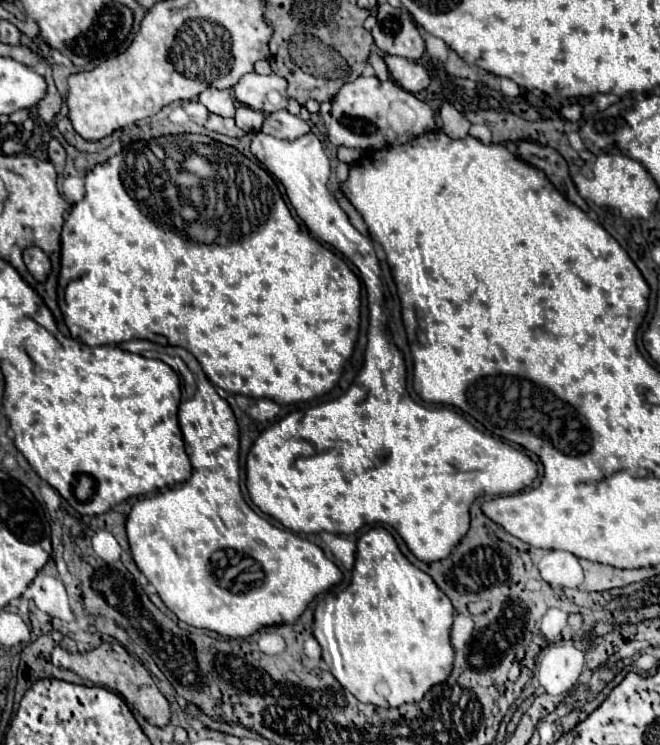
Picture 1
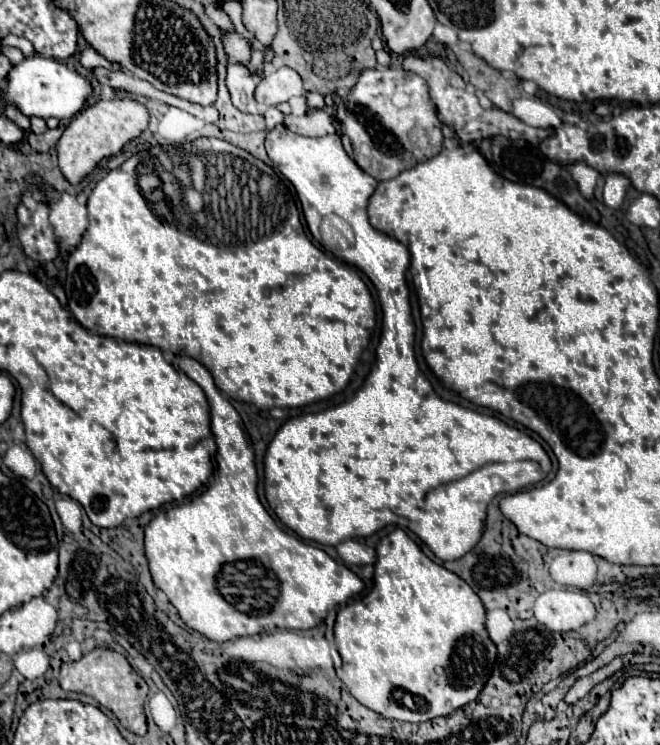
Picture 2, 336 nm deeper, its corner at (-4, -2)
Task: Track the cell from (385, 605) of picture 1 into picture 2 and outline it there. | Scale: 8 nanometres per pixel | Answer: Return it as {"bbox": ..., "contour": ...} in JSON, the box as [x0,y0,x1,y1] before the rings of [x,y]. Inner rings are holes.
{"bbox":[334,529,496,723],"contour":[[[394,529],[390,535],[382,537],[378,547],[376,547],[376,565],[374,565],[374,587],[368,595],[364,595],[360,601],[354,601],[346,607],[342,607],[338,611],[335,625],[334,625],[334,643],[340,657],[342,659],[342,666],[337,670],[338,677],[346,683],[346,687],[350,689],[350,693],[362,703],[366,705],[368,709],[380,713],[382,717],[386,719],[396,719],[396,721],[412,721],[412,723],[418,723],[418,721],[428,721],[428,719],[434,719],[434,717],[440,717],[440,715],[448,715],[452,713],[454,709],[474,701],[478,697],[478,693],[482,691],[488,675],[490,675],[490,665],[494,663],[494,657],[496,657],[496,647],[494,643],[488,639],[486,635],[486,629],[484,629],[484,617],[486,617],[486,609],[482,605],[482,601],[478,599],[478,595],[454,573],[450,573],[448,569],[444,569],[442,565],[436,565],[434,561],[430,561],[422,549],[402,531],[402,529]],[[404,693],[410,693],[414,697],[414,701],[418,703],[416,709],[410,709],[402,703],[402,697]]]}

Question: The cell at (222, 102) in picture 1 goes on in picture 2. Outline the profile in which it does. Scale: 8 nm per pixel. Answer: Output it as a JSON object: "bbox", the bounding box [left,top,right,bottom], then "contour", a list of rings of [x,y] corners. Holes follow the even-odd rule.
{"bbox":[226,65,262,113],"contour":[[[228,65],[226,71],[226,87],[232,97],[232,105],[242,113],[258,113],[258,105],[254,101],[254,89],[262,77],[252,75],[244,65]]]}

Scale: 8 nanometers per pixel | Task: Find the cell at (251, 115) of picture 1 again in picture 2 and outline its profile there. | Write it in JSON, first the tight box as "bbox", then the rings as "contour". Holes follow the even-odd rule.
{"bbox":[264,107,284,129],"contour":[[[268,107],[268,109],[264,111],[264,117],[266,117],[266,127],[268,127],[268,129],[272,129],[274,125],[278,125],[278,123],[284,121],[284,115],[282,115],[276,107]]]}

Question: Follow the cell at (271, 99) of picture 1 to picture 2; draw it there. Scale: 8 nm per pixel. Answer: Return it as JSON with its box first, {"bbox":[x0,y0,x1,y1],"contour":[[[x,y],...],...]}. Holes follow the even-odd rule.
{"bbox":[254,67,306,105],"contour":[[[280,67],[276,71],[270,71],[260,85],[256,87],[254,99],[260,105],[280,105],[284,101],[290,101],[292,97],[304,95],[306,89],[302,87],[302,79],[298,73],[290,67]]]}

